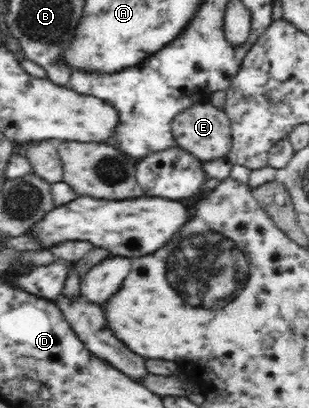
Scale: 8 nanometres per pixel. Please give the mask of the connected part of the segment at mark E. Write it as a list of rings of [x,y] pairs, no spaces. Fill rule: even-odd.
[[[210,102],[193,105],[172,118],[172,129],[181,148],[203,161],[223,158],[233,146],[231,125],[227,113]]]

